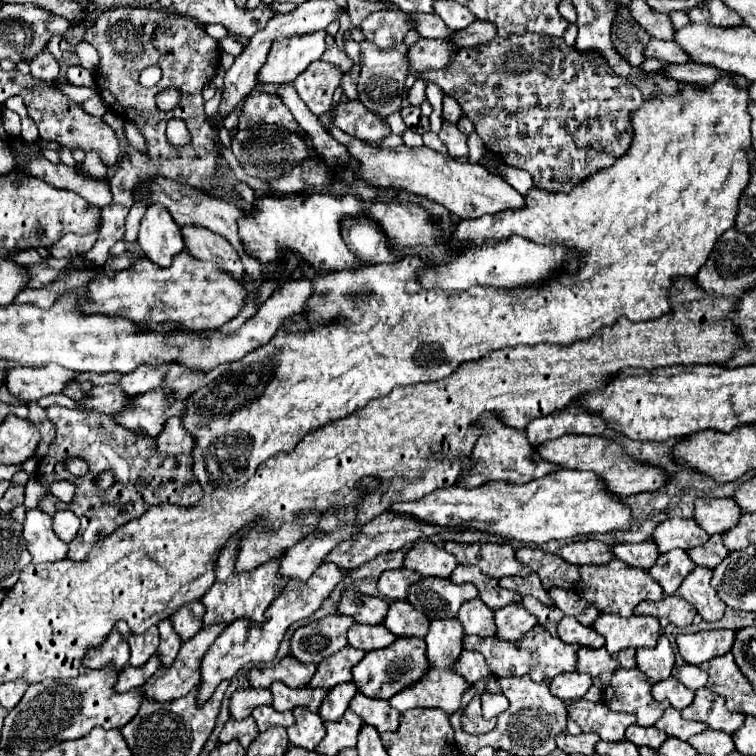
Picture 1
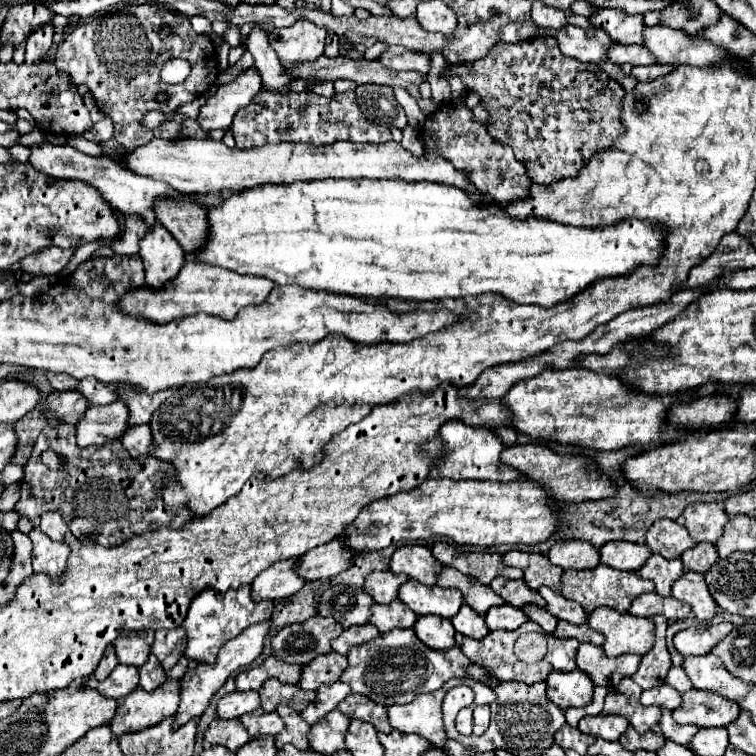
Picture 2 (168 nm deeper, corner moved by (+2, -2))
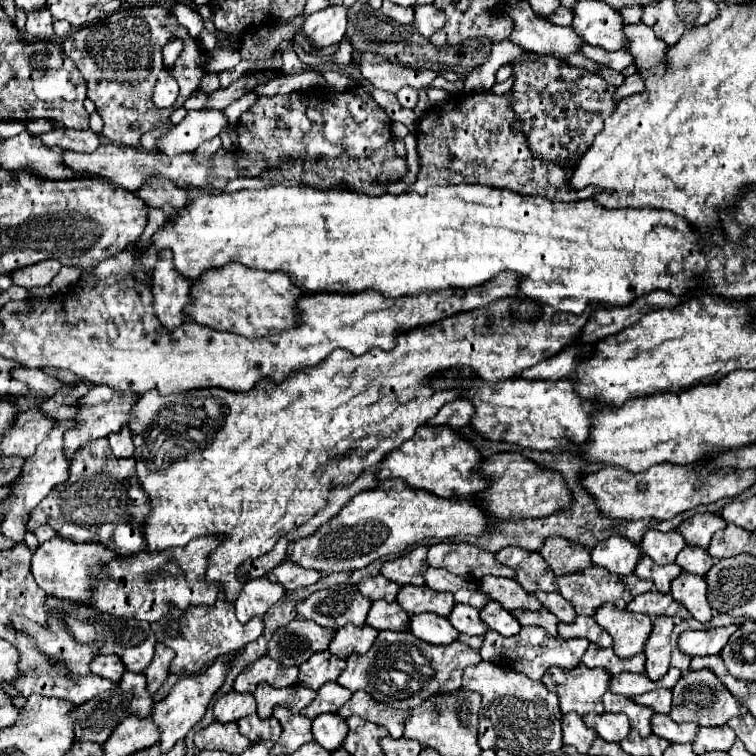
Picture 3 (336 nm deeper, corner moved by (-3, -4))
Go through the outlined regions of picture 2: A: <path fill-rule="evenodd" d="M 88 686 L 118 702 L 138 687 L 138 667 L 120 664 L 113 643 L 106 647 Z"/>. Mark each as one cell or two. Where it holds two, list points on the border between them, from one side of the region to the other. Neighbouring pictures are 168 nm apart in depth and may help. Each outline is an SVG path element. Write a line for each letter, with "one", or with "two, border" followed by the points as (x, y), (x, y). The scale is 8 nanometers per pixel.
A: two, border (119, 663), (104, 679), (92, 679)

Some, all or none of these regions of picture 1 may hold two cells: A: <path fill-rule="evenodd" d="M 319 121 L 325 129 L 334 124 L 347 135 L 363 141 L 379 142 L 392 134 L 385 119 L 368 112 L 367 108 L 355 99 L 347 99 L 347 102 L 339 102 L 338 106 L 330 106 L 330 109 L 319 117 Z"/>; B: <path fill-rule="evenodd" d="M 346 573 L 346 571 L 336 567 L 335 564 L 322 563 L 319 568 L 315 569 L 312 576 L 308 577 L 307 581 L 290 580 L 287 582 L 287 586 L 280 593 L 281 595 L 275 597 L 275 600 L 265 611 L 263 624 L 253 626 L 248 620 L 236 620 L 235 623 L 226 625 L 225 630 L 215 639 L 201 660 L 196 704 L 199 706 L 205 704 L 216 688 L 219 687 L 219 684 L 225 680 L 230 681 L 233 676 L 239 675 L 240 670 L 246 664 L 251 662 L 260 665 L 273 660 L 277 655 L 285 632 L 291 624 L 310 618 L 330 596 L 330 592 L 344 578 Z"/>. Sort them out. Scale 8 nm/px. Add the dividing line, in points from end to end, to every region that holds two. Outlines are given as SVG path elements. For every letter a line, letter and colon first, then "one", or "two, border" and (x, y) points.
A: one
B: one

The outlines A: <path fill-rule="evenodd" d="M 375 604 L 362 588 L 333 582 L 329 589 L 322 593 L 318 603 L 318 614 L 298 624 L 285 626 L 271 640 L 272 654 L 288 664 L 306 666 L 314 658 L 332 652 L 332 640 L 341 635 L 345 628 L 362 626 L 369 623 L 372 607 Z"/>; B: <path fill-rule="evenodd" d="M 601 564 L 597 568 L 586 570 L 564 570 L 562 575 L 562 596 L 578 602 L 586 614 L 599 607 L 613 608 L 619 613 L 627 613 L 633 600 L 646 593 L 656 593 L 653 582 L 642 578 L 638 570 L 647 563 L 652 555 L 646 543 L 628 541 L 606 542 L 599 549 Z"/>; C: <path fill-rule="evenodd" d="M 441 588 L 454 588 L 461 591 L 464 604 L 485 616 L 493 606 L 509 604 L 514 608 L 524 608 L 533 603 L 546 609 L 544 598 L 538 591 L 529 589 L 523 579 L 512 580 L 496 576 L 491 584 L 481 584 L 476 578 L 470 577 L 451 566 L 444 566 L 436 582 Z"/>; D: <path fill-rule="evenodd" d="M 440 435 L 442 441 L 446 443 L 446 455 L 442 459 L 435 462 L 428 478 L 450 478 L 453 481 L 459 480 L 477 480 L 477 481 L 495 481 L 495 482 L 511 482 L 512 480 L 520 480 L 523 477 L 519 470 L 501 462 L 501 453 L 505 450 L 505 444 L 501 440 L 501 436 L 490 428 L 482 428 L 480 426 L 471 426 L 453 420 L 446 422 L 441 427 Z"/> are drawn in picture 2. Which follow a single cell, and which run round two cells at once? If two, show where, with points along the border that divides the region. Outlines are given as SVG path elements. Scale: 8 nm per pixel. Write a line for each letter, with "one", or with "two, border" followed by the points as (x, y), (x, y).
A: two, border (318, 614), (334, 617), (344, 628)
B: two, border (601, 563), (611, 565), (616, 569), (637, 572)
C: two, border (487, 585), (497, 593), (506, 602)
D: one

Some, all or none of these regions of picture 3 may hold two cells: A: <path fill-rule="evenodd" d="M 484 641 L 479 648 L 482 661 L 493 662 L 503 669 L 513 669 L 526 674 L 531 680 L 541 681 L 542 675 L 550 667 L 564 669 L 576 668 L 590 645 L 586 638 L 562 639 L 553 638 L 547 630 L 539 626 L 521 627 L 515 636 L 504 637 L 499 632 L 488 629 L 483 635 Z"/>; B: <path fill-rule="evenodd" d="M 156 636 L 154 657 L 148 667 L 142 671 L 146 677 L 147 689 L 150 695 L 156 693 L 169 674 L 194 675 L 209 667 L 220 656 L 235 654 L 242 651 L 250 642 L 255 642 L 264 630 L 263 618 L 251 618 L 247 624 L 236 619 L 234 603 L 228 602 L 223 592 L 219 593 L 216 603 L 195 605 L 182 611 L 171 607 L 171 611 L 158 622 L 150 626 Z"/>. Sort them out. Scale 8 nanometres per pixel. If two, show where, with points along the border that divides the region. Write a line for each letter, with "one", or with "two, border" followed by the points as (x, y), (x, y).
A: one
B: two, border (157, 643), (164, 643), (174, 652), (168, 669), (169, 673)

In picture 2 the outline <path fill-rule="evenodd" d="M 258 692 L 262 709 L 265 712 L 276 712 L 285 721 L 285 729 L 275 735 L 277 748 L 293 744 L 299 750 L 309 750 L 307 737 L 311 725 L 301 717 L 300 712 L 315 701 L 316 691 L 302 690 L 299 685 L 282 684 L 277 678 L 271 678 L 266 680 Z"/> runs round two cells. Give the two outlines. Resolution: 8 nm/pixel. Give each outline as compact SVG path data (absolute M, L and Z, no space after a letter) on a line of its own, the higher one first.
M277 678L266 680L258 692L265 712L276 712L280 705L288 705L301 712L316 698L316 691L302 690L299 685L282 684Z
M280 705L277 707L276 713L285 721L285 729L275 735L277 748L283 748L285 744L293 744L299 750L309 750L310 746L307 737L311 725L301 717L300 712L294 710L291 706Z

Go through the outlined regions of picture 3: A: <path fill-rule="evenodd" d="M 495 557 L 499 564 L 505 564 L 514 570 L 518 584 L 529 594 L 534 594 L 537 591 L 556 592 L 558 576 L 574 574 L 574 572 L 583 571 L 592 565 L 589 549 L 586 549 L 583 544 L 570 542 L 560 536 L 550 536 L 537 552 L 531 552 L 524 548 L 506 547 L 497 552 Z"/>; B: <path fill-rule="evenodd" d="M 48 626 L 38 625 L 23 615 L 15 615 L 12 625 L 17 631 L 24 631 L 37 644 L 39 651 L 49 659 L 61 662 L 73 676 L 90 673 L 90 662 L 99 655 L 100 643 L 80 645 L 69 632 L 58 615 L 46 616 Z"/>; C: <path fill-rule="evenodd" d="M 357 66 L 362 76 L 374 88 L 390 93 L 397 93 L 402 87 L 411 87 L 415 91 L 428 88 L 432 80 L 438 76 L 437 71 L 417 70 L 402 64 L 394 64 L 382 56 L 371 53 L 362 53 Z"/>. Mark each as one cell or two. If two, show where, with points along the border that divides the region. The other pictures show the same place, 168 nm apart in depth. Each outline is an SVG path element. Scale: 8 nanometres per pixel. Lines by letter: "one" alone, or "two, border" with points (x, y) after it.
A: two, border (539, 551), (538, 553), (556, 577)
B: one
C: one

